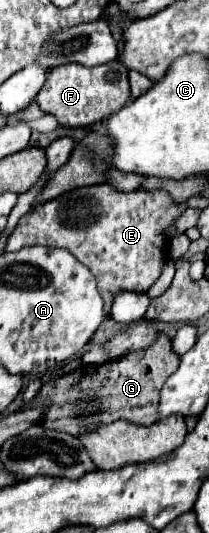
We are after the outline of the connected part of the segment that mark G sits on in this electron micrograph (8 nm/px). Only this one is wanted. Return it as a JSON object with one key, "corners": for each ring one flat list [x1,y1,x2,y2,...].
{"corners":[[160,334,158,340,146,350,130,352,120,360,76,370,72,374,50,380,36,396,48,402,42,424,74,436,78,436,82,430,94,430,100,424,110,424,116,420,150,426,158,420,160,390,164,382,178,370,178,362,180,358,170,348,170,338]]}

